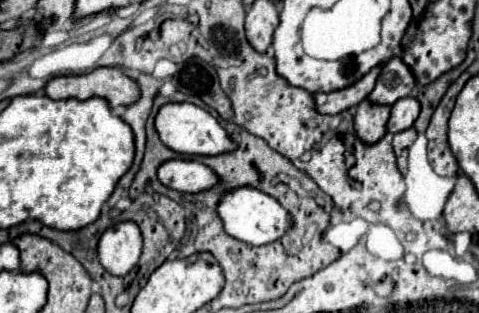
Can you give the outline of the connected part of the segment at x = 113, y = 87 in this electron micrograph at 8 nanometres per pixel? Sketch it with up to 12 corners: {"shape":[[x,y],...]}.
{"shape":[[95,68],[47,82],[49,98],[93,96],[111,108],[139,100],[121,68]]}

